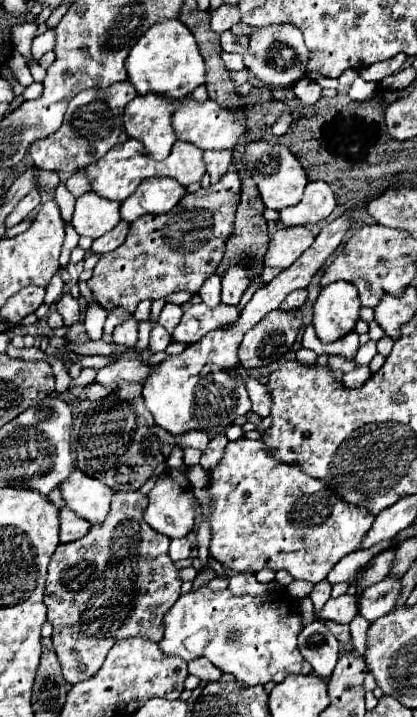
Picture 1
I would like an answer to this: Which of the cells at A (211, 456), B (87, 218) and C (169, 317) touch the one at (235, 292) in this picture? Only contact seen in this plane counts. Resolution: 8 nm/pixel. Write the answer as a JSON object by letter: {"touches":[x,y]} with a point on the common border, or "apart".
{"A":"apart","B":"apart","C":"apart"}

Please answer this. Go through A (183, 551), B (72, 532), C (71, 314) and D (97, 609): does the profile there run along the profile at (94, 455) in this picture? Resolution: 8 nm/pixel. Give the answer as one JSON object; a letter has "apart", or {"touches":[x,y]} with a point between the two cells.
{"A":"apart","B":"apart","C":"apart","D":{"touches":[126,491]}}

